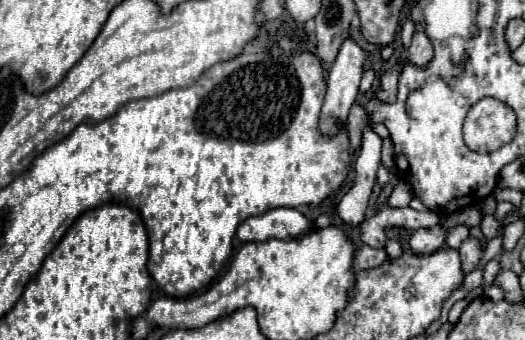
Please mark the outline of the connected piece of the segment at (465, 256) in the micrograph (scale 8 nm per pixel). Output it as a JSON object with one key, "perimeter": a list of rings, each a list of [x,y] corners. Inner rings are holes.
{"perimeter":[[[467,237],[467,239],[461,243],[459,253],[463,272],[467,275],[471,271],[475,270],[479,263],[481,263],[483,247],[481,247],[479,239],[475,239],[475,237]]]}

